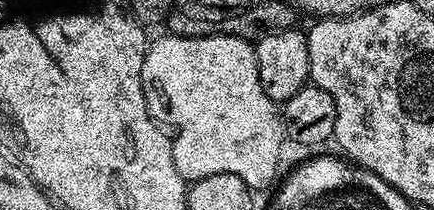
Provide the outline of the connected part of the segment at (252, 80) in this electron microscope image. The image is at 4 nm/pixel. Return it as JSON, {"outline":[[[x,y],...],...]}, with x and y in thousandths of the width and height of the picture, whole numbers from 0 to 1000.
{"outline":[[[387,157],[382,176],[359,200],[355,186],[339,224],[325,305],[325,419],[348,557],[373,571],[399,624],[394,700],[408,819],[417,819],[433,871],[528,819],[537,838],[555,838],[555,857],[581,895],[620,881],[643,810],[657,624],[645,510],[620,476],[601,419],[585,214],[571,186],[537,171],[419,181]]]}

